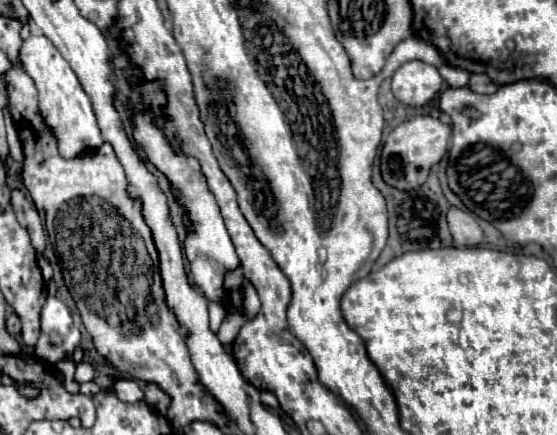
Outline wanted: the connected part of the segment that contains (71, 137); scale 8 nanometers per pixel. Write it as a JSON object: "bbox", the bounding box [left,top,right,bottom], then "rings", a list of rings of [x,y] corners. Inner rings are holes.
{"bbox":[20,35,104,159],"rings":[[[30,35],[22,43],[20,59],[22,59],[26,73],[34,79],[34,83],[38,87],[42,117],[46,119],[46,125],[54,131],[62,155],[66,155],[70,159],[74,155],[80,155],[86,147],[100,147],[104,141],[98,131],[90,99],[84,93],[78,77],[70,69],[68,61],[54,47],[54,43],[44,35]]]}

